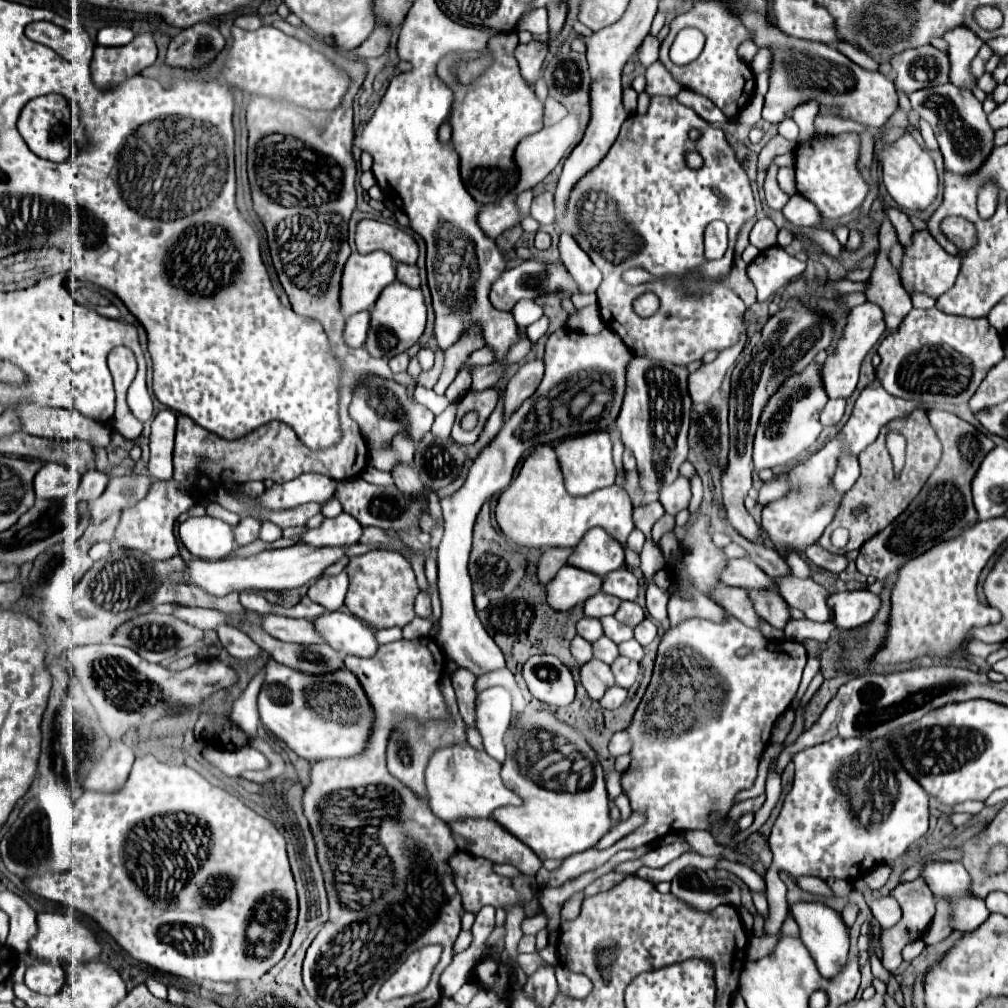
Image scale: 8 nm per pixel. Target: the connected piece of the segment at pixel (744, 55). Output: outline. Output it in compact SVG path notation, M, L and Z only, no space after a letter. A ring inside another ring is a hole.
M745 41L741 47L739 47L739 57L749 65L753 61L753 57L757 55L759 47L753 43L753 41Z

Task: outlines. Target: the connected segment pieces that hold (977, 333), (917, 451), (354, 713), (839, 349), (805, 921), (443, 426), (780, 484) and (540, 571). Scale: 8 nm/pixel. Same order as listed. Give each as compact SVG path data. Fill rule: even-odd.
M933 307L913 309L901 327L881 341L879 357L881 365L875 371L887 393L943 407L967 403L987 371L1005 355L1001 339L987 319L947 315Z
M913 413L911 417L907 417L907 421L893 421L887 429L887 433L879 433L879 441L875 441L875 445L869 445L861 455L859 455L859 463L861 463L861 475L859 479L855 481L855 485L845 493L845 499L843 499L843 505L839 507L839 513L835 515L835 521L831 521L831 525L825 529L823 537L819 539L821 547L831 551L831 553L847 553L847 551L853 551L853 549L859 549L865 541L869 541L873 535L877 535L879 531L883 531L889 523L893 523L907 507L909 503L917 497L917 493L921 491L921 487L925 485L925 481L929 479L931 471L935 471L935 467L939 465L941 461L941 455L943 455L943 447L941 447L941 441L933 429L933 425L929 423L929 417L927 413ZM889 431L897 431L901 433L905 439L907 439L907 457L905 457L905 467L903 471L899 473L899 477L895 477L895 471L893 471L893 461L891 461L891 455L887 451L887 445L885 445L885 439L887 439L887 433ZM859 505L867 505L867 511L861 513L859 517L853 515L853 511L859 507ZM837 527L845 527L849 531L849 543L845 545L845 549L837 549L833 543L831 543L831 533L837 529Z
M269 659L265 667L265 683L259 693L259 717L265 727L269 727L281 741L287 743L289 749L293 749L299 757L315 763L329 757L357 757L367 749L373 723L375 723L375 711L371 709L371 703L359 683L359 679L345 667L325 673L325 675L311 675L297 669L291 669L287 665L279 665L277 661Z
M863 303L863 305L851 309L843 339L837 343L835 351L823 363L823 383L827 385L827 395L831 399L839 399L839 397L847 399L855 391L857 377L859 377L859 365L861 365L863 357L869 353L869 349L883 337L885 331L887 331L885 315L881 311L881 307L877 307L875 303Z
M799 901L799 903L789 905L789 909L791 909L791 917L799 925L801 941L805 943L805 947L809 949L809 953L817 961L819 973L823 977L833 977L841 969L841 965L847 961L847 953L849 953L849 927L841 919L841 915L837 911L833 911L831 907L827 907L825 903Z
M455 403L455 405L449 405L441 415L435 417L435 425L433 425L433 429L431 429L433 435L437 435L437 437L449 437L451 427L453 427L453 423L455 423L457 407L459 407L457 403Z
M779 475L779 477L775 477L773 481L769 481L769 483L765 483L765 485L761 487L757 503L767 505L767 503L783 497L785 491L787 491L787 479L785 479L785 475Z
M547 549L547 551L541 555L539 567L537 567L537 577L539 577L539 581L541 581L543 585L549 583L549 581L553 581L555 575L557 575L557 571L567 565L567 559L569 559L571 553L573 553L573 549Z

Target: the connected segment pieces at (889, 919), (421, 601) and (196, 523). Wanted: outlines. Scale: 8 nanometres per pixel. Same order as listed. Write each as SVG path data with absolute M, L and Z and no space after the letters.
M865 891L865 901L873 913L873 917L877 919L877 923L883 927L883 929L891 929L899 919L901 919L901 913L899 913L899 903L895 901L895 897L887 895L887 897L879 897L875 899L871 895L871 891Z
M423 591L417 595L415 613L417 613L417 617L421 617L421 619L429 619L429 617L431 617L431 599L429 599L429 595L423 593Z
M209 515L189 517L181 523L179 537L189 553L201 559L223 559L235 547L233 527Z

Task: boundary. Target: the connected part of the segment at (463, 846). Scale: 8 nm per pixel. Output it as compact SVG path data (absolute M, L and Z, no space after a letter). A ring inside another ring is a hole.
M487 819L487 821L463 821L463 825L449 825L449 827L453 829L457 847L461 851L467 851L467 853L477 855L477 857L485 857L485 859L495 861L495 863L509 863L509 865L517 867L527 877L535 877L537 871L541 869L539 857L525 843L521 843L507 829L503 829L495 819Z

